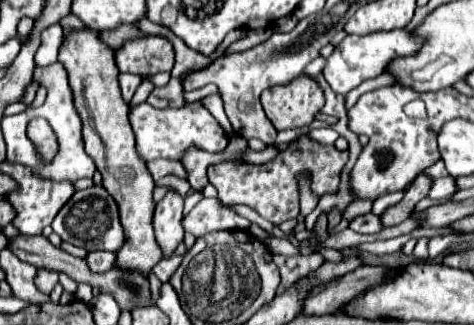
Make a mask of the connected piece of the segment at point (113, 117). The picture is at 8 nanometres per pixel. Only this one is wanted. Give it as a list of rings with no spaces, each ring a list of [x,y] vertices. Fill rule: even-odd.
[[[92,29],[72,31],[64,37],[58,53],[58,61],[68,71],[68,83],[74,97],[74,107],[82,119],[82,139],[86,153],[94,159],[96,169],[102,173],[104,189],[114,197],[120,209],[120,223],[124,227],[124,245],[116,251],[116,267],[122,271],[138,271],[144,277],[162,259],[162,251],[154,239],[152,215],[154,215],[154,179],[136,151],[136,139],[128,121],[128,103],[120,95],[118,67],[114,53],[100,43],[100,37]]]

